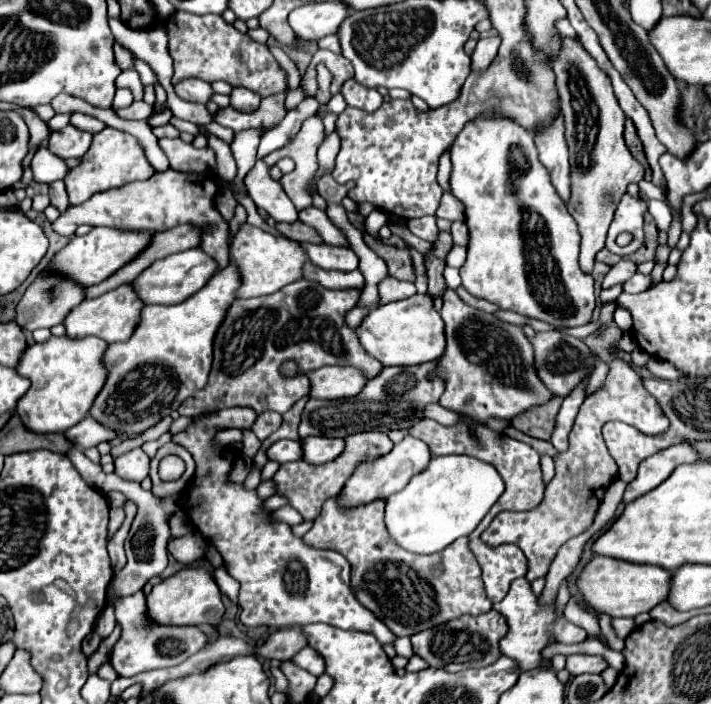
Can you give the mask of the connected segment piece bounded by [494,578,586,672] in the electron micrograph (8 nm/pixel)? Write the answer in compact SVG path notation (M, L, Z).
M526 578L514 580L510 586L510 592L506 594L504 600L494 604L494 610L498 610L510 626L510 632L502 638L502 654L508 658L514 658L518 666L526 672L532 668L540 668L544 662L542 650L554 642L562 644L576 644L586 640L586 632L574 624L570 624L562 614L556 612L556 600L552 604L540 604L538 596L532 592L530 582Z

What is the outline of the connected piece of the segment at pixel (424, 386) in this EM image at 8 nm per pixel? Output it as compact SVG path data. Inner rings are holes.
M436 362L418 364L418 366L384 366L382 372L368 380L366 388L356 398L342 400L316 400L310 398L302 414L298 434L306 436L326 436L326 438L346 438L358 432L390 432L390 430L408 430L424 418L418 414L424 406L438 402L438 396L444 392L442 380L428 380L430 368Z

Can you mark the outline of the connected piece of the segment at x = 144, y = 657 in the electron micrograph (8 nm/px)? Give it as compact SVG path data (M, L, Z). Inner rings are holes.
M112 583L108 586L109 601L114 605L116 621L122 628L120 640L116 642L114 652L110 654L110 664L118 672L118 676L138 674L148 668L176 666L206 648L208 636L200 628L162 628L158 624L150 624L146 620L146 596L142 591L121 598L110 595L111 586Z

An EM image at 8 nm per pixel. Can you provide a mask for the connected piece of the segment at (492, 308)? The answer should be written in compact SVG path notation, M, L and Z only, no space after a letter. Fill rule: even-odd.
M460 286L456 292L458 292L458 294L462 296L462 300L466 300L466 304L470 304L472 308L478 308L478 310L484 310L484 312L498 312L498 310L500 310L500 308L498 308L496 304L492 304L492 302L486 302L486 300L474 298L464 286Z

